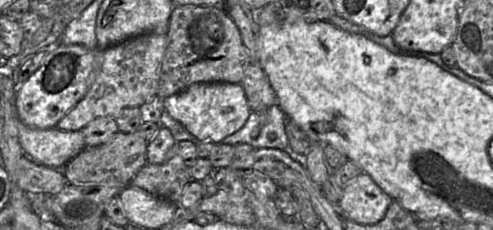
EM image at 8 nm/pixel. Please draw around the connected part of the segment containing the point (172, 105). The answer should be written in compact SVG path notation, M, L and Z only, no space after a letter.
M195 83L179 93L164 98L163 103L165 110L179 121L197 142L222 143L224 138L245 125L251 113L241 83Z

